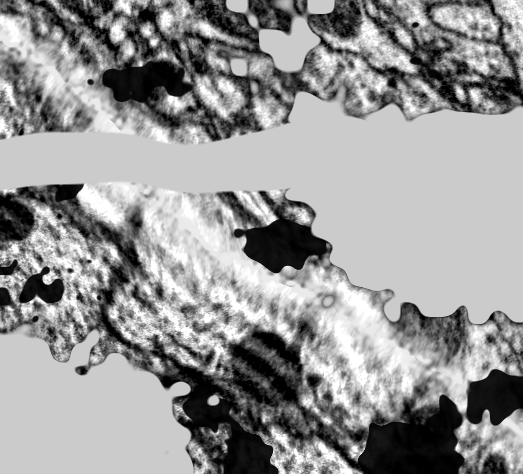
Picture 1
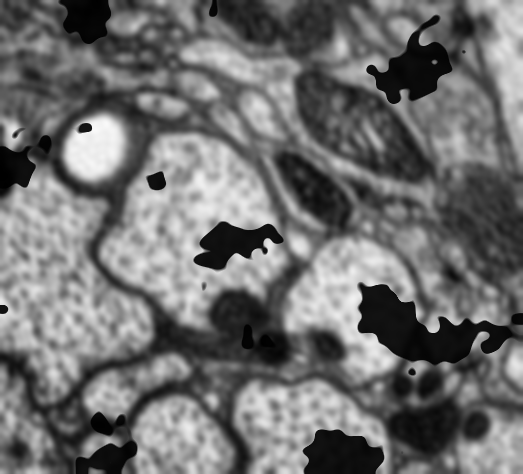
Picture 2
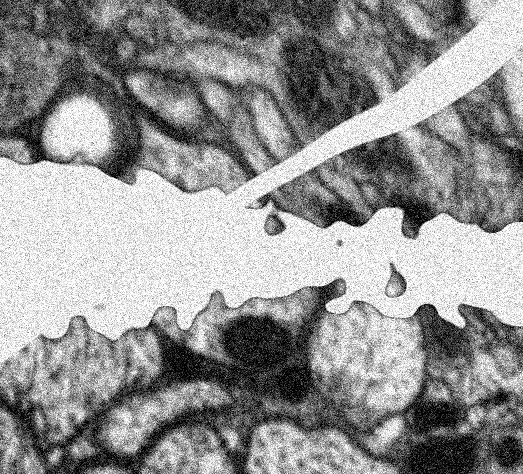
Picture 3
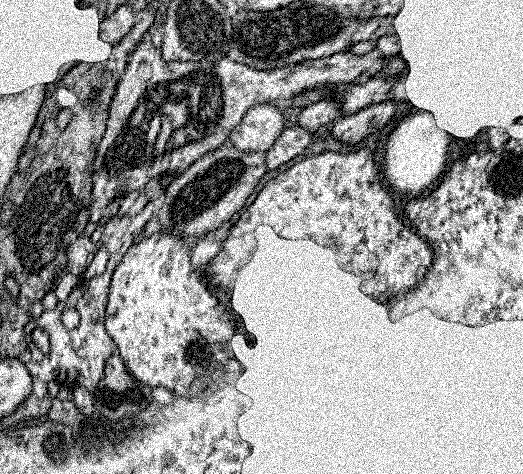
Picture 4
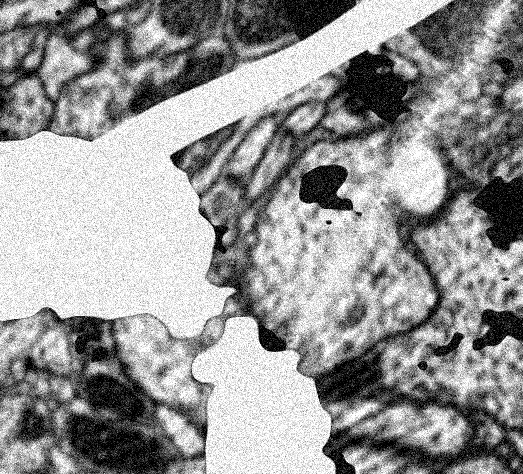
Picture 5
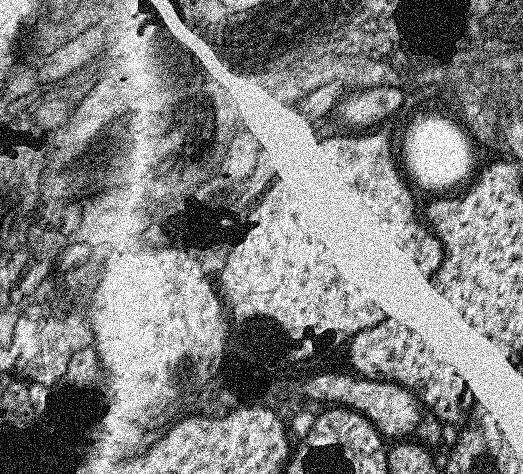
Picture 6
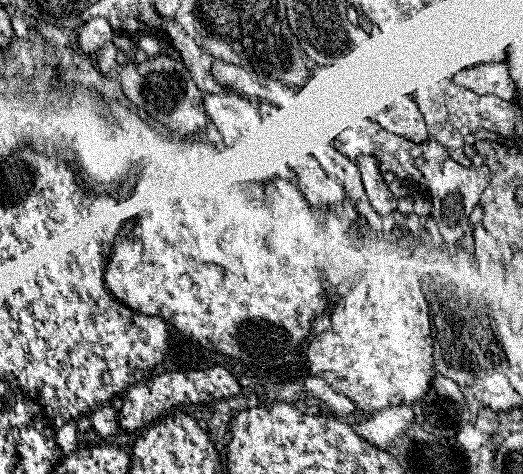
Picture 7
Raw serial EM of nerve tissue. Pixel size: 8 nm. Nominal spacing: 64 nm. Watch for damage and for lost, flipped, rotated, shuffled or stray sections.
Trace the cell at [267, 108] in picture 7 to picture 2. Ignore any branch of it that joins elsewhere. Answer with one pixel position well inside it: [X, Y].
[254, 108]

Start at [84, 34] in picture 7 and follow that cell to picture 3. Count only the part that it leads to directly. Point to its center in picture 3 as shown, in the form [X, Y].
[138, 28]

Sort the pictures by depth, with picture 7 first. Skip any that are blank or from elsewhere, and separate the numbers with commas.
7, 1, 5, 3, 6, 4, 2

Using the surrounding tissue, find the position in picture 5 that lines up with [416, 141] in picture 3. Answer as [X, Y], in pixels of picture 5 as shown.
[100, 85]

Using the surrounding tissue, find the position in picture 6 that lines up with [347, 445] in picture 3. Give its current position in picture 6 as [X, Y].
[172, 441]

